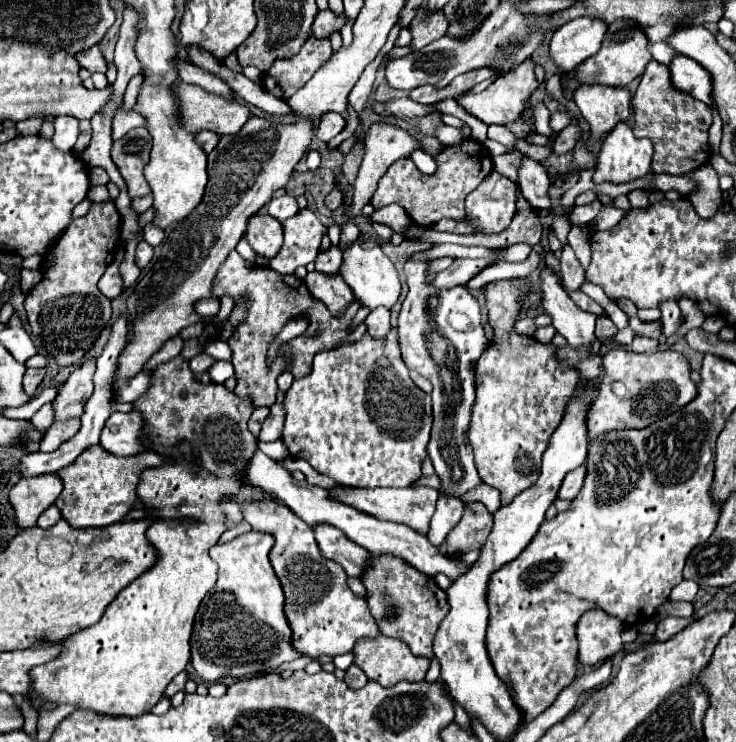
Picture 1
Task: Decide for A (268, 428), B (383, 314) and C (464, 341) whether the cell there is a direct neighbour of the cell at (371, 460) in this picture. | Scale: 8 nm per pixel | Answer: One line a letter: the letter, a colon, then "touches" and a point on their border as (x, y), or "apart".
A: touches (283, 420)
B: touches (379, 337)
C: touches (400, 349)

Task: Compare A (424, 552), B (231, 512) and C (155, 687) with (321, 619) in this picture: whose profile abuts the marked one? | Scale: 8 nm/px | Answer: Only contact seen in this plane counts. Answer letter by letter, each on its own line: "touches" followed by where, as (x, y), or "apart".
A: touches (292, 511)
B: touches (241, 510)
C: touches (253, 500)

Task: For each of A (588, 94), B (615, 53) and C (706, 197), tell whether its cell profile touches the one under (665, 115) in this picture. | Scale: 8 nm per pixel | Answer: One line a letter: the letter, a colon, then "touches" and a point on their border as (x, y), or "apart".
A: touches (632, 105)
B: touches (646, 66)
C: touches (696, 168)

